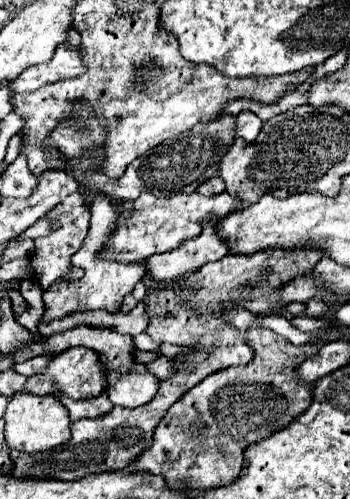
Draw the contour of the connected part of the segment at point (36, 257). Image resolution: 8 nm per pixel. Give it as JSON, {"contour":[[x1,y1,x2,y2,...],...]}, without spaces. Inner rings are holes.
{"contour":[[69,194,59,206,55,206,47,212,45,218,49,218,49,220,57,218,57,220,61,220,61,226,57,230,53,230,49,236,37,238,35,240,35,250,31,254,33,274,35,274,35,280,39,282,39,288,43,292,59,278,63,278,65,282,81,278,81,270,71,264,71,256,81,248,81,244,85,240,85,234,89,230,89,216,91,216,89,198,85,198,83,194]]}

